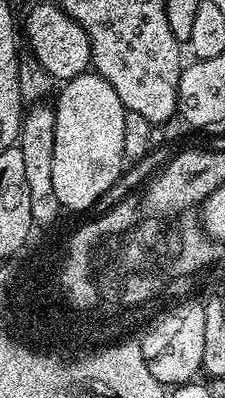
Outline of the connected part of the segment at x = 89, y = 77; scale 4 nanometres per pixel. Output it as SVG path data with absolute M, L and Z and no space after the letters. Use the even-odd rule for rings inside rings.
M94 71L73 77L63 86L60 98L54 101L56 110L56 126L54 127L54 192L58 195L58 203L65 210L88 209L95 206L104 193L124 173L126 162L123 155L122 131L126 112L122 99L118 99L118 91L106 83Z

